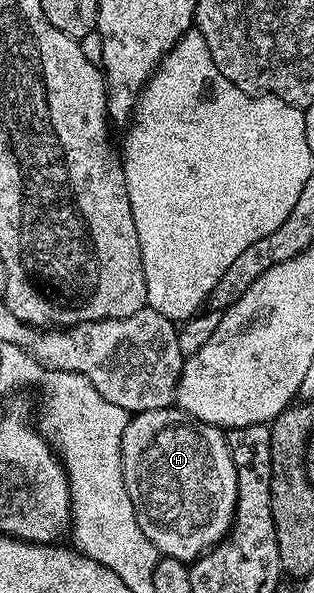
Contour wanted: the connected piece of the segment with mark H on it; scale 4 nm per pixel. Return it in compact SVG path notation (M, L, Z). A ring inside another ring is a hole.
M178 408L141 411L128 421L125 436L121 436L121 464L127 491L136 502L137 524L160 555L190 564L227 537L235 521L239 489L235 461L229 456L227 435L220 427L190 418Z

